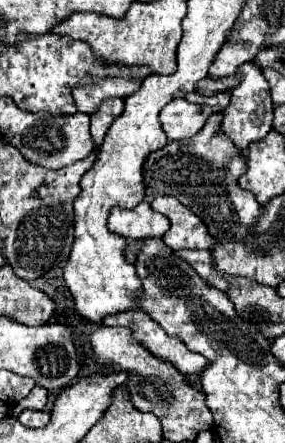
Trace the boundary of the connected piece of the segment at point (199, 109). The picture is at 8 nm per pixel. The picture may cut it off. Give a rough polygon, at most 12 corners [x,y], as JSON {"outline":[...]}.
{"outline":[[173,99],[161,109],[171,141],[191,139],[213,107]]}

